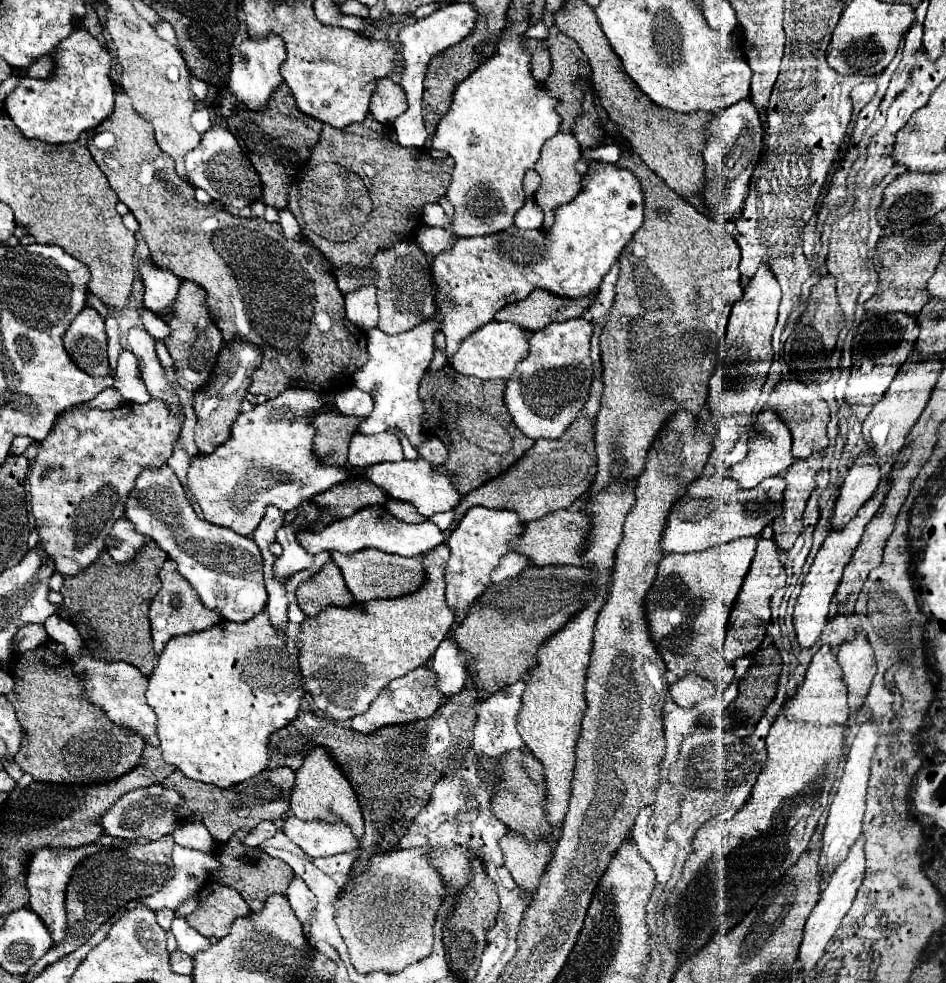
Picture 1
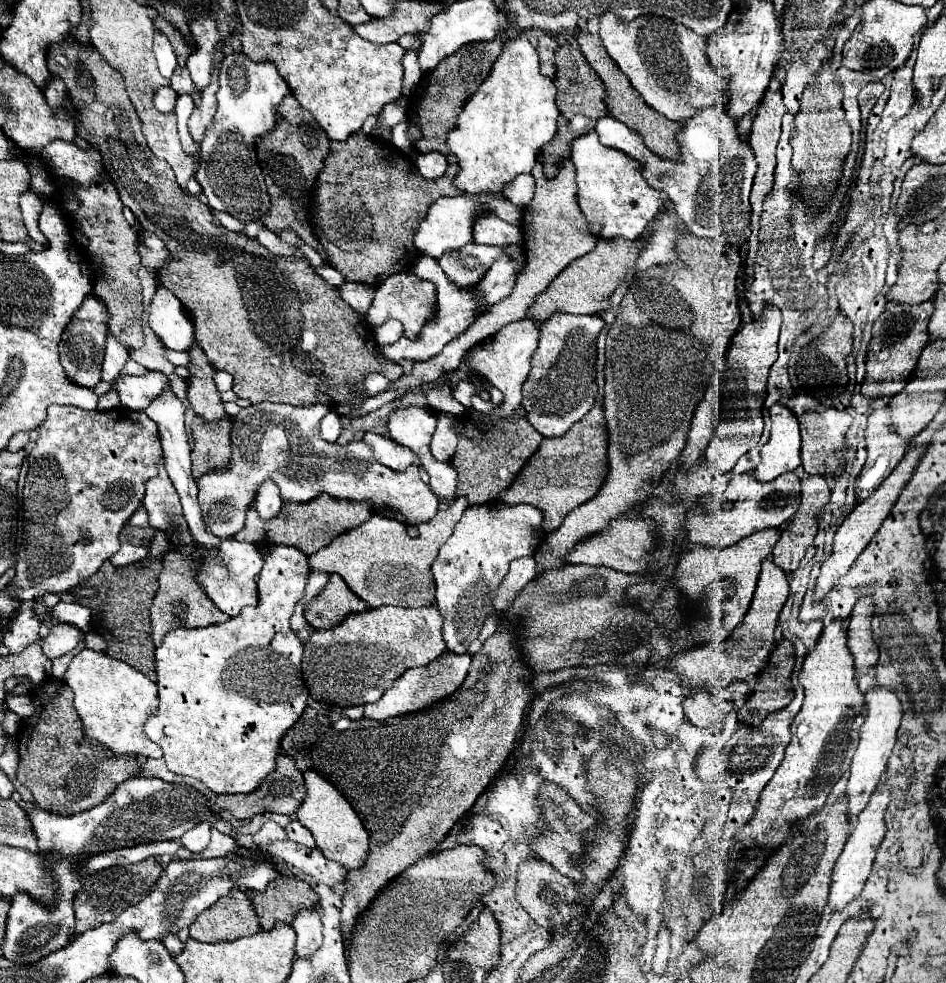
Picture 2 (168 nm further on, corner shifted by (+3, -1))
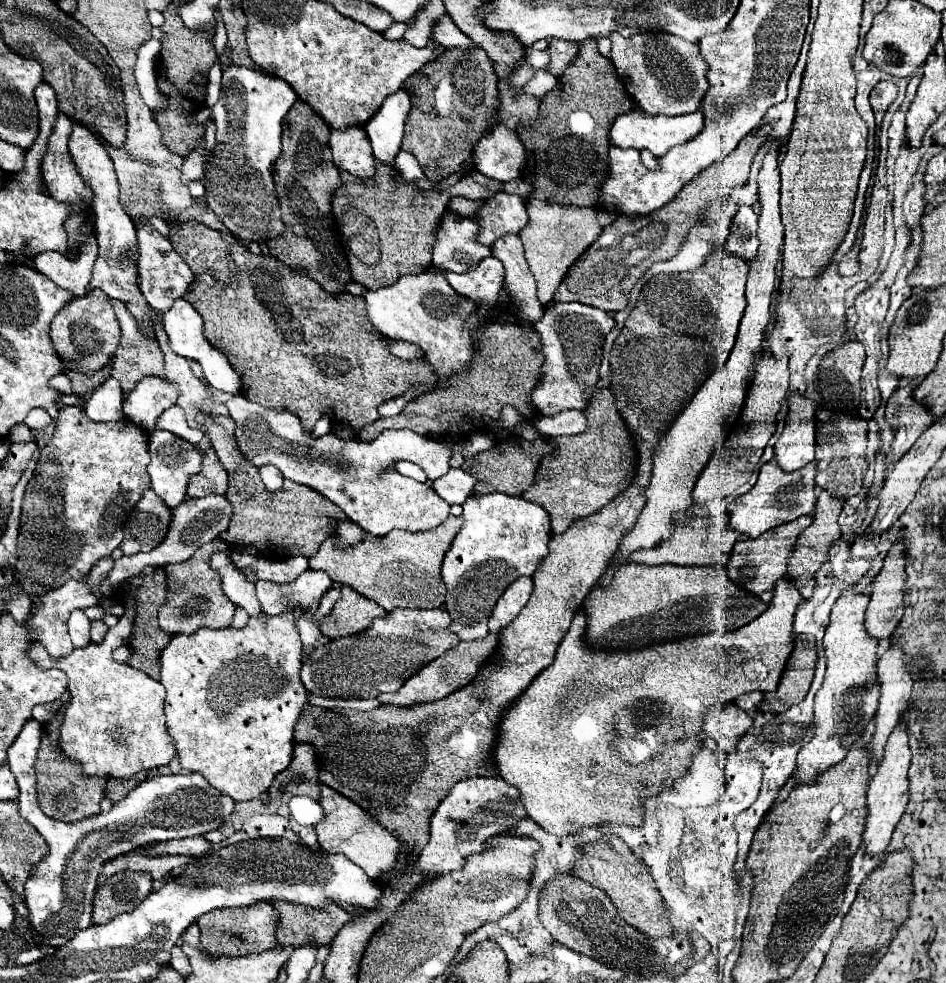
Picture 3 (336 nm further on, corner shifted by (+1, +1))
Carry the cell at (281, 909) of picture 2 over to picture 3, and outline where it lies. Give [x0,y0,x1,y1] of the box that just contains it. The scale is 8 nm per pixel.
[269,901,351,947]

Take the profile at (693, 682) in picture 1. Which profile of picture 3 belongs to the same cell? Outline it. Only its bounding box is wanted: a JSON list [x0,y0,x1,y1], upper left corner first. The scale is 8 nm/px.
[703,703,751,753]

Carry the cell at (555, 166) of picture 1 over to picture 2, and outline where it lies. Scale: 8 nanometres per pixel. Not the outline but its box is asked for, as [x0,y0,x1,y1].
[387,163,597,391]

